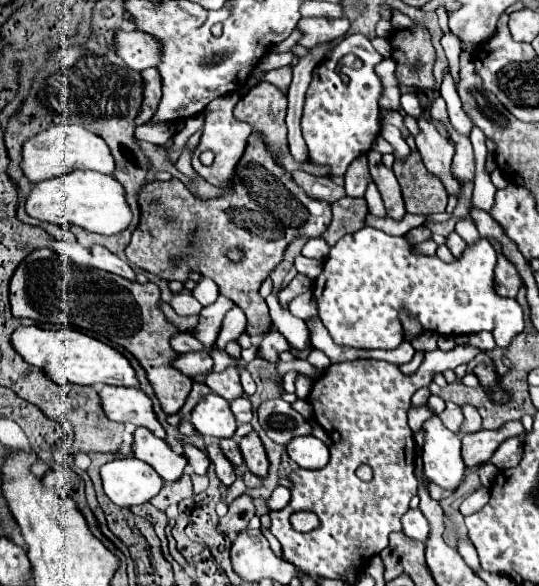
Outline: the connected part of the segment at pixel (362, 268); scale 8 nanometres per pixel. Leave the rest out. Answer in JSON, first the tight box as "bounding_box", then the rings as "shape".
{"bounding_box":[313,227,523,349],"shape":[[[363,227],[345,235],[331,247],[323,265],[323,273],[315,279],[313,295],[317,299],[319,317],[337,345],[357,349],[395,349],[405,339],[399,313],[407,311],[421,323],[423,329],[437,331],[441,335],[471,335],[479,331],[491,331],[495,343],[499,347],[507,347],[511,339],[523,329],[523,317],[515,299],[495,293],[495,265],[497,251],[487,239],[479,239],[477,245],[467,247],[457,261],[443,263],[439,257],[423,257],[411,253],[411,245],[405,237],[391,237],[375,227]]]}

